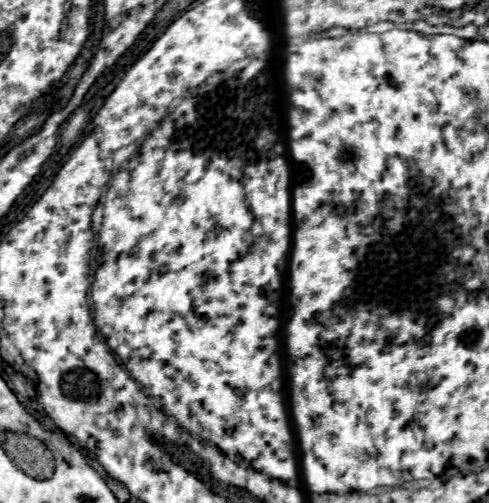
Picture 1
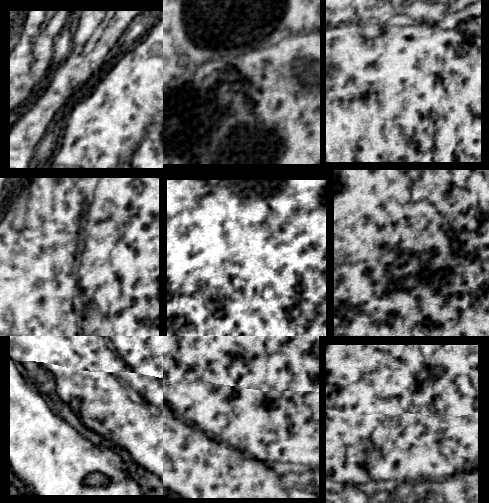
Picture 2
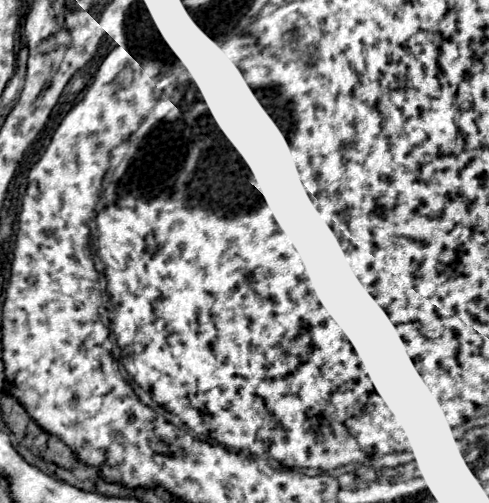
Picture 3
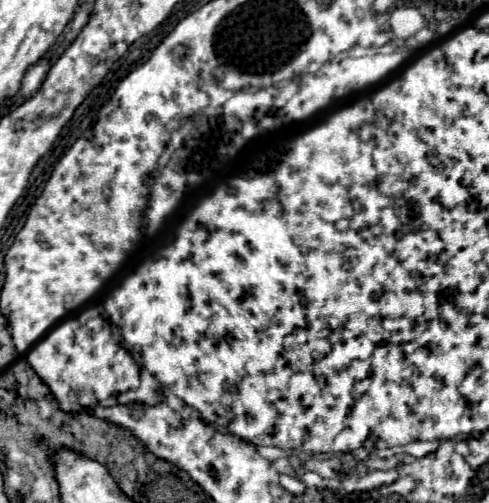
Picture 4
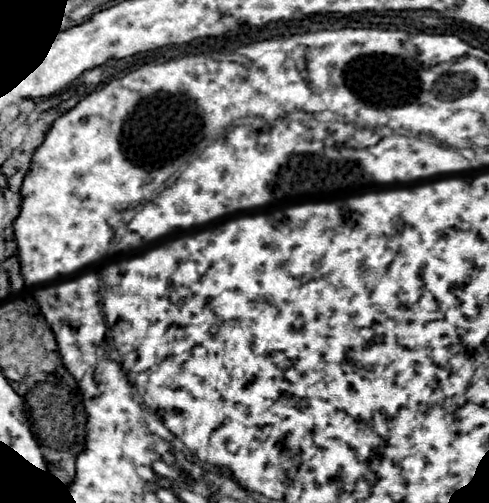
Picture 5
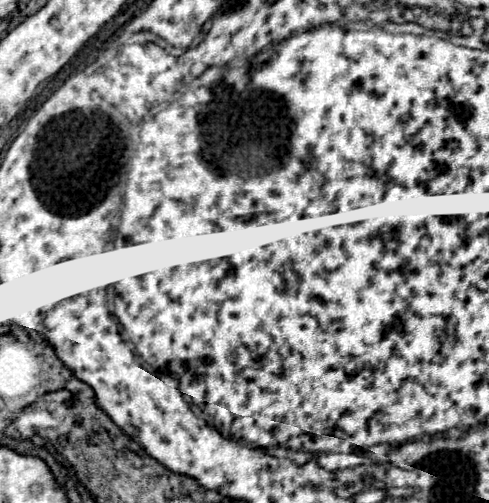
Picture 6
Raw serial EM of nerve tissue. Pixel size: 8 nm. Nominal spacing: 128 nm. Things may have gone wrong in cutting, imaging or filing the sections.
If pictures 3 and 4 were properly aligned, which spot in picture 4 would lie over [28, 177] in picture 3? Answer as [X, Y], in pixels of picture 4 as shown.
[84, 121]

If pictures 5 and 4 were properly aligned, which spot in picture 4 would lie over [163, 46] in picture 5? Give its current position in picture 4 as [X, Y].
[61, 131]

